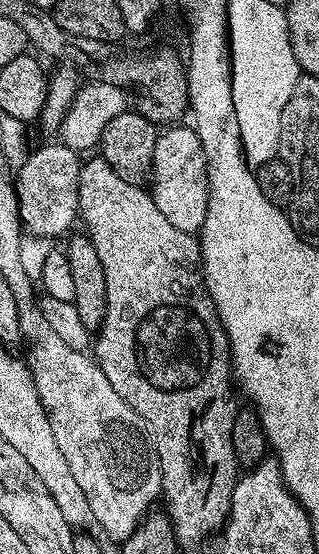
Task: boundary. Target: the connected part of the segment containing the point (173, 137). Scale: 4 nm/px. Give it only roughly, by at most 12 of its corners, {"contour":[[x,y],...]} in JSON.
{"contour":[[192,125],[155,140],[151,193],[179,232],[207,214],[205,153]]}

